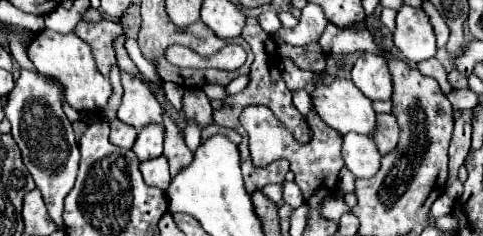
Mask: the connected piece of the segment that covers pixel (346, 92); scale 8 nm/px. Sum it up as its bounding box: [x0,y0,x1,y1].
[311,77,377,135]

